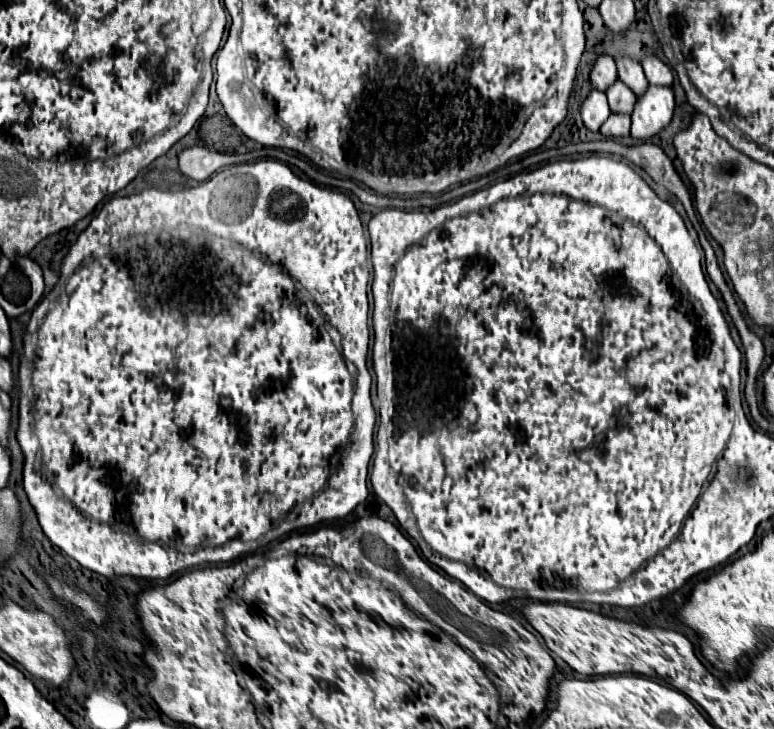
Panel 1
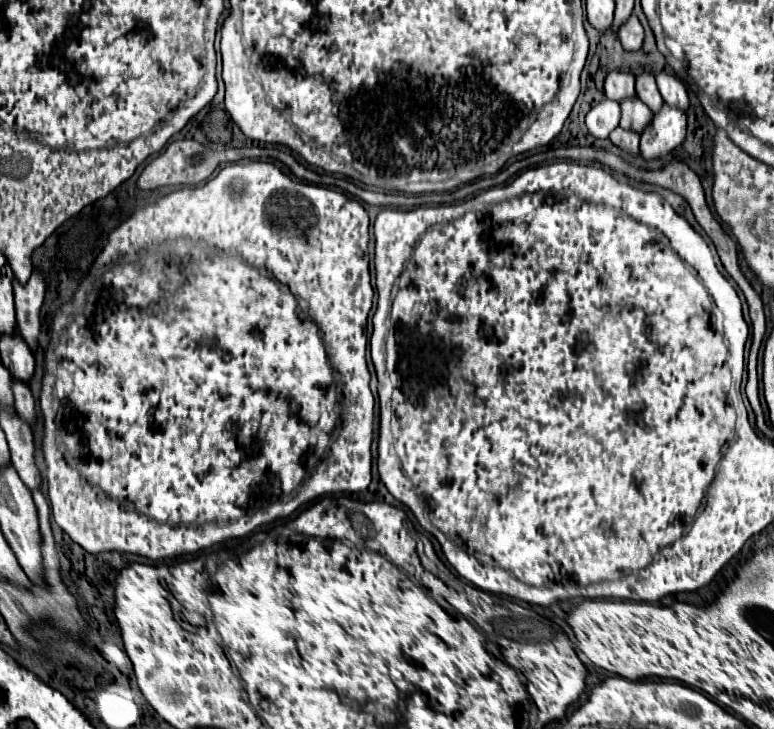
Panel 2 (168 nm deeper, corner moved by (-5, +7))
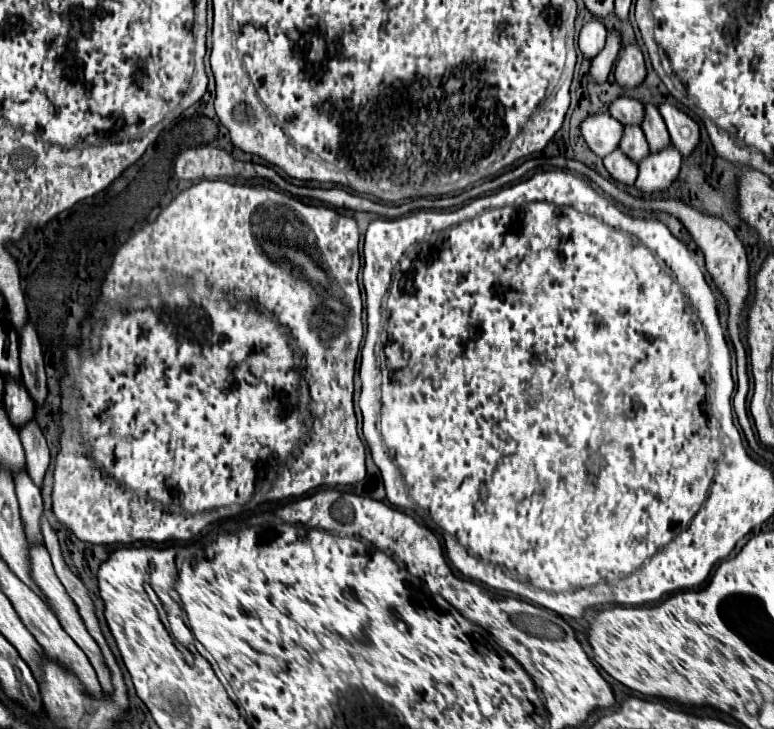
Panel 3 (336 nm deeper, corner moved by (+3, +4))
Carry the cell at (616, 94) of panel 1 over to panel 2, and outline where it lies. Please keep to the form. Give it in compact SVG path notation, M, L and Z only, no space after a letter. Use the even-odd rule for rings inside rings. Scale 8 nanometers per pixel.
M640 99L626 101L620 107L622 107L622 121L620 121L622 129L632 129L636 133L642 133L652 123L652 111Z

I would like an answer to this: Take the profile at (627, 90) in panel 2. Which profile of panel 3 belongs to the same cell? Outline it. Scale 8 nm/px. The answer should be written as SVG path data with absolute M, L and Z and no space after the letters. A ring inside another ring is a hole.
M620 96L620 98L612 100L608 112L622 124L640 124L642 116L644 116L642 102L638 102L636 98L630 98L630 96Z

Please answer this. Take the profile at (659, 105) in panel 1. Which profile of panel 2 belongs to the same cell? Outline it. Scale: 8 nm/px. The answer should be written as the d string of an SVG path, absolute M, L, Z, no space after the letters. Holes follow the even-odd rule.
M664 105L652 119L652 125L642 133L640 151L646 161L656 161L672 153L686 139L686 115L670 105Z

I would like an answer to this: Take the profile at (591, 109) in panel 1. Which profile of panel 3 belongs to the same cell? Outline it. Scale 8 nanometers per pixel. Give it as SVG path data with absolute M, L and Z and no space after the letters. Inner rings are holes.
M590 114L580 122L580 132L588 148L604 158L618 146L622 138L622 124L608 114Z

